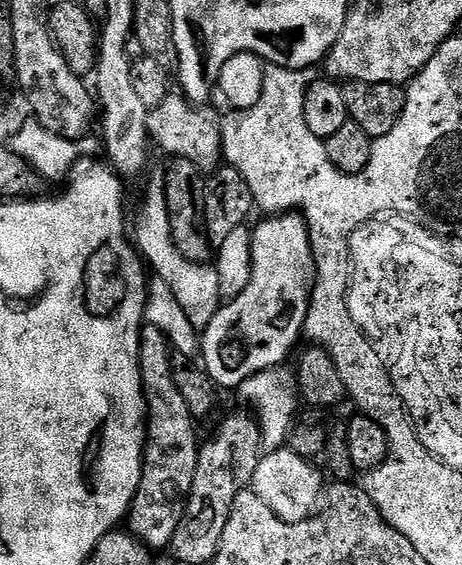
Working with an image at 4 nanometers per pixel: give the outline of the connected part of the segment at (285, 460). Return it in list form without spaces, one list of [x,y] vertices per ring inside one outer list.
[[[290,447],[264,452],[253,473],[250,492],[255,493],[275,517],[289,523],[303,521],[320,508],[325,497],[323,477],[311,465],[314,464],[308,458],[297,455]]]

